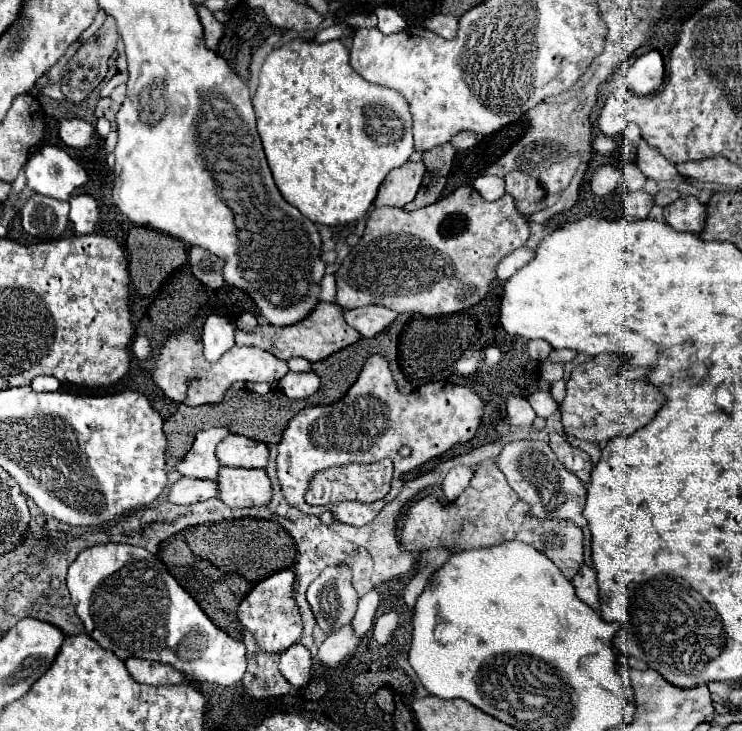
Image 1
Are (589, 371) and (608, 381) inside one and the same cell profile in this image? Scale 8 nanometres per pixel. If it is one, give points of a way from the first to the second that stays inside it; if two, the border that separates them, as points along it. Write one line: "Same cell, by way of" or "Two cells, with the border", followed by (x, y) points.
Same cell, by way of (599, 375)

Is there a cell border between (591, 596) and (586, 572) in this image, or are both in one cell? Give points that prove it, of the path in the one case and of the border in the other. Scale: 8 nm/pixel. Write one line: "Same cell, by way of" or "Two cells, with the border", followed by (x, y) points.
Same cell, by way of (582, 590), (586, 582)

